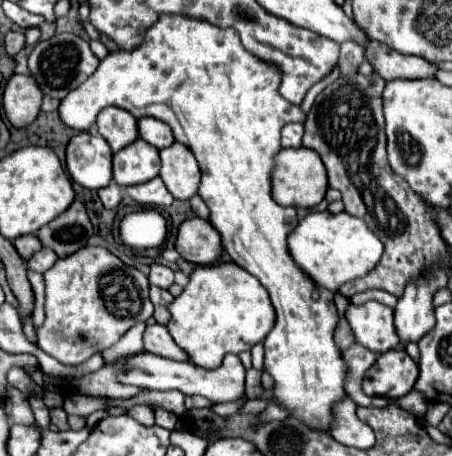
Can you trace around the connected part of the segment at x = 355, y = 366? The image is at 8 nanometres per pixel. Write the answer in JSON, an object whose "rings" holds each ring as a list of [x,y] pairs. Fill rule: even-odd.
{"rings":[[[354,345],[348,351],[344,351],[344,361],[348,363],[348,381],[346,381],[346,393],[352,397],[352,401],[358,407],[386,407],[393,403],[389,397],[368,397],[362,391],[362,379],[364,373],[372,367],[378,353],[370,349],[362,349],[362,345]]]}

